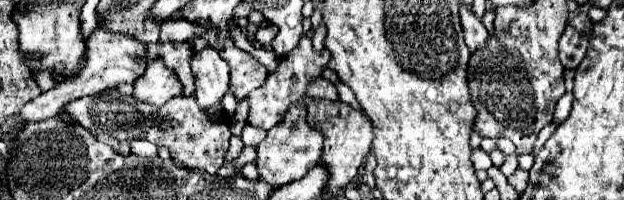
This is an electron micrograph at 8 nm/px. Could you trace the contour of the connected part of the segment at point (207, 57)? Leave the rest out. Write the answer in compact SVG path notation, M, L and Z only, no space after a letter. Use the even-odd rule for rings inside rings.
M205 48L193 54L191 68L195 76L195 86L197 86L195 98L199 108L207 112L209 120L223 122L221 98L229 88L229 66L223 64L221 56L213 48Z

